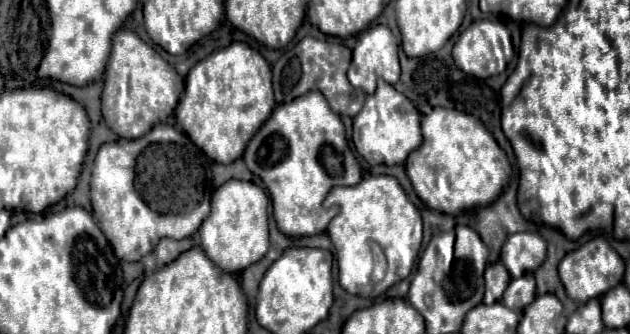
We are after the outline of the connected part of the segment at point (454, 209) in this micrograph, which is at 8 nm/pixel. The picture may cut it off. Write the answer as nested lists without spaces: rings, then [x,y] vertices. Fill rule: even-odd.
[[[435,108],[423,116],[421,132],[423,144],[409,154],[405,168],[413,180],[413,190],[427,207],[455,216],[467,208],[487,206],[501,194],[511,166],[479,118],[458,110]]]

